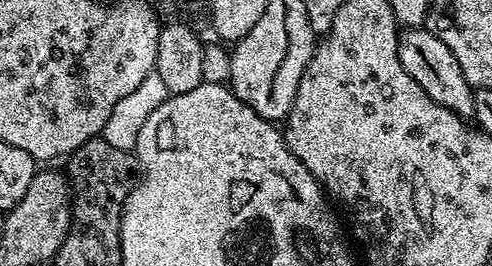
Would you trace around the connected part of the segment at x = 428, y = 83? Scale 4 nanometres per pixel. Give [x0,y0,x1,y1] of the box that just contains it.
[397,25,474,117]

